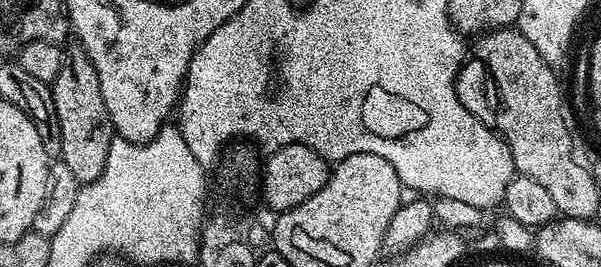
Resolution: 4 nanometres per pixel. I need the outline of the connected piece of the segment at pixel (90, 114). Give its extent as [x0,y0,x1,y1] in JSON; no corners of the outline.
[50,44,114,184]

